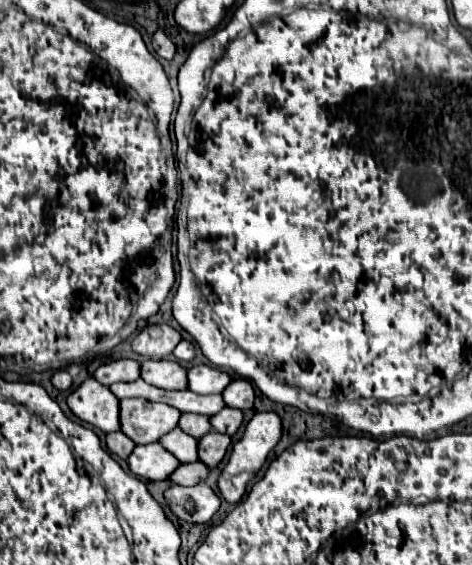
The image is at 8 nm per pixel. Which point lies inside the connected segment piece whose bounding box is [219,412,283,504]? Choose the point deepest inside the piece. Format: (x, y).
(249, 454)

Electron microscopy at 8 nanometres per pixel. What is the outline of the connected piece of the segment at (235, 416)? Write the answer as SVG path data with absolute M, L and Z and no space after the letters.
M225 406L219 414L211 416L213 430L229 434L229 436L233 436L239 430L241 424L243 424L243 412L235 410L235 408L229 408L229 406Z

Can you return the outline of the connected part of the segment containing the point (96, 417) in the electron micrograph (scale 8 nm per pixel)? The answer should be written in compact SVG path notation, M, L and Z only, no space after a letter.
M95 378L85 380L77 390L73 390L67 404L79 420L101 428L105 434L121 430L119 400L109 388L103 388L101 382L95 382Z

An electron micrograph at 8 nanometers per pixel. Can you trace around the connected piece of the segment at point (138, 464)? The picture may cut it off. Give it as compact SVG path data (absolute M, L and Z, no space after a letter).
M159 442L135 446L127 462L131 472L145 480L169 480L169 476L181 466L181 462L171 456L169 450L163 450Z

